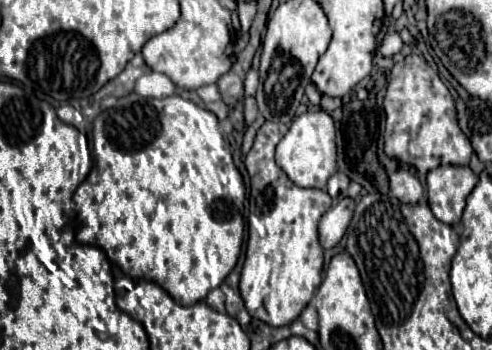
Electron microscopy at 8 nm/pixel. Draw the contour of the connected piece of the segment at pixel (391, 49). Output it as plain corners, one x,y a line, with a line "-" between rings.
388,32
388,34
378,42
376,52
382,54
382,56
394,56
394,54
400,52
400,48
402,48
400,36
398,36
396,32

